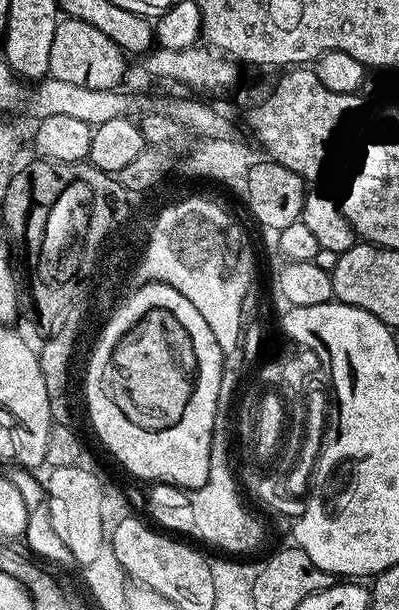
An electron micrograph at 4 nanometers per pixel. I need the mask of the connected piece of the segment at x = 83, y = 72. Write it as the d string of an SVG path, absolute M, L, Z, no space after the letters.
M70 18L60 19L53 34L53 46L49 46L49 75L61 78L61 82L73 82L73 86L85 86L89 90L115 90L129 72L128 57L97 26Z

